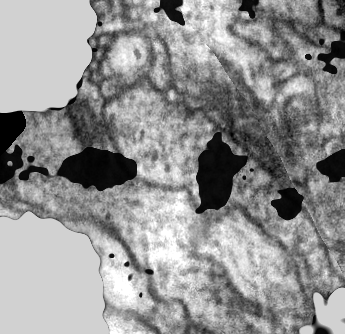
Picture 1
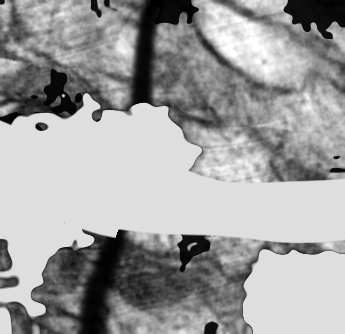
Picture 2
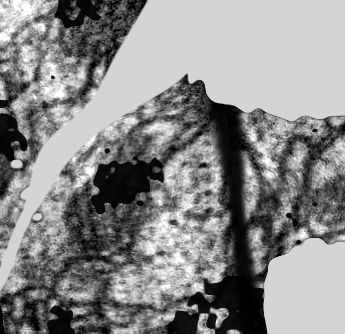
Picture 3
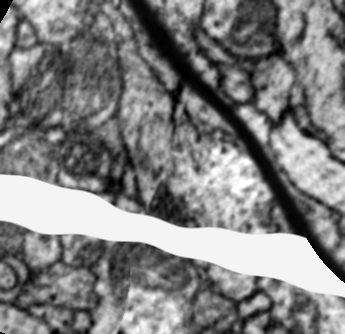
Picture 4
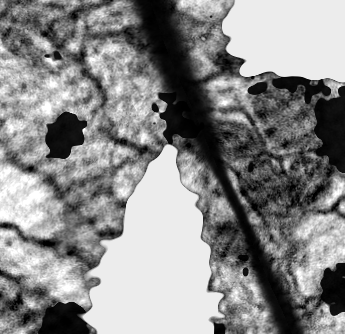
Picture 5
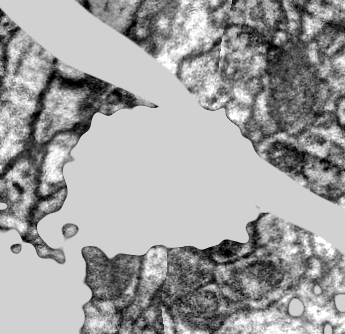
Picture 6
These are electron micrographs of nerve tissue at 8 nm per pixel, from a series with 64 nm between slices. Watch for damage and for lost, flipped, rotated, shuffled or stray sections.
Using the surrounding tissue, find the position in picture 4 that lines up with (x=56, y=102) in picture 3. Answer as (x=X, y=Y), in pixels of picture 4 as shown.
(x=51, y=268)

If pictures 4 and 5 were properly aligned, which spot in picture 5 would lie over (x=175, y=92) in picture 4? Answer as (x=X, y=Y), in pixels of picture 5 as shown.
(x=220, y=204)

